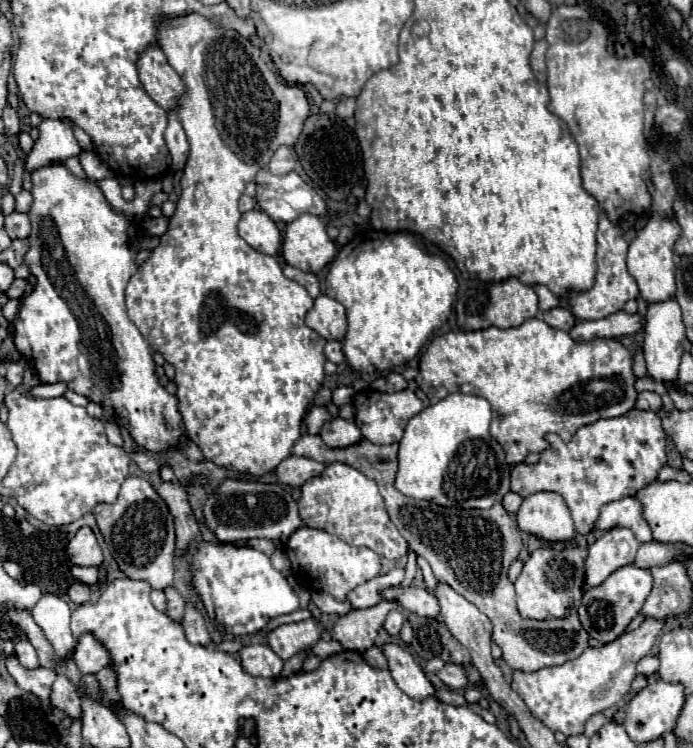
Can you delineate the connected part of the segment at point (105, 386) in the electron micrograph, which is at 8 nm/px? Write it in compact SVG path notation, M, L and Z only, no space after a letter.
M64 164L34 170L32 196L34 202L28 212L32 222L32 232L28 236L30 250L24 262L36 278L36 290L22 300L14 322L16 350L30 358L44 384L66 382L70 390L84 394L92 402L114 408L140 448L162 452L168 446L176 446L184 434L178 400L160 386L154 372L154 350L126 314L124 290L138 268L134 262L136 252L130 248L136 228L110 208L96 182L74 176Z

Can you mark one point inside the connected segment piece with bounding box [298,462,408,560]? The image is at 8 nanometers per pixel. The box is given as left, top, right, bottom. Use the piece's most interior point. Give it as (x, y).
(342, 501)

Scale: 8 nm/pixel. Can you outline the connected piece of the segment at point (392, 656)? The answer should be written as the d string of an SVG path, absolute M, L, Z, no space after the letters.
M384 644L382 652L388 660L388 670L398 688L402 688L414 700L422 700L434 694L434 686L428 682L428 678L424 676L422 668L416 664L410 652L400 648L398 644Z

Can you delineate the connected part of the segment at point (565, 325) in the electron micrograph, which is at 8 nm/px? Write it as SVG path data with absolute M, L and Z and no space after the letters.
M558 306L558 308L544 312L542 320L546 324L550 324L552 328L560 328L560 330L566 330L566 332L572 330L572 326L578 322L578 318L572 314L572 310L568 306Z

